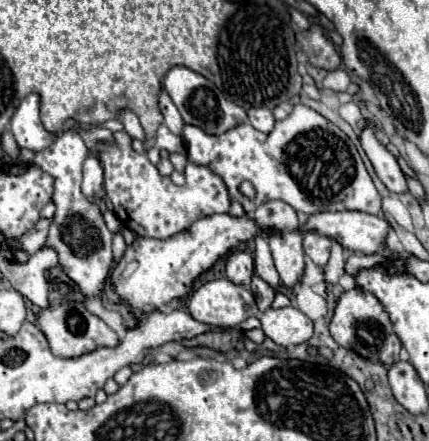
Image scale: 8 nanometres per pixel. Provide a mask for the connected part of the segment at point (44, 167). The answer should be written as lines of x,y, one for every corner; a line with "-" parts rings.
66,130
58,136
58,142
54,142
54,146
48,146
46,150
38,152
32,164
54,178
52,202
56,206
56,212
52,216
44,248
52,248
58,254
58,264
62,266
64,274
72,280
72,284
80,288
86,298
96,298
102,296
108,274
114,266
112,232
106,228
100,208
94,202
88,202
88,198
80,192
82,162
86,160
86,156
88,148
78,136
78,132

